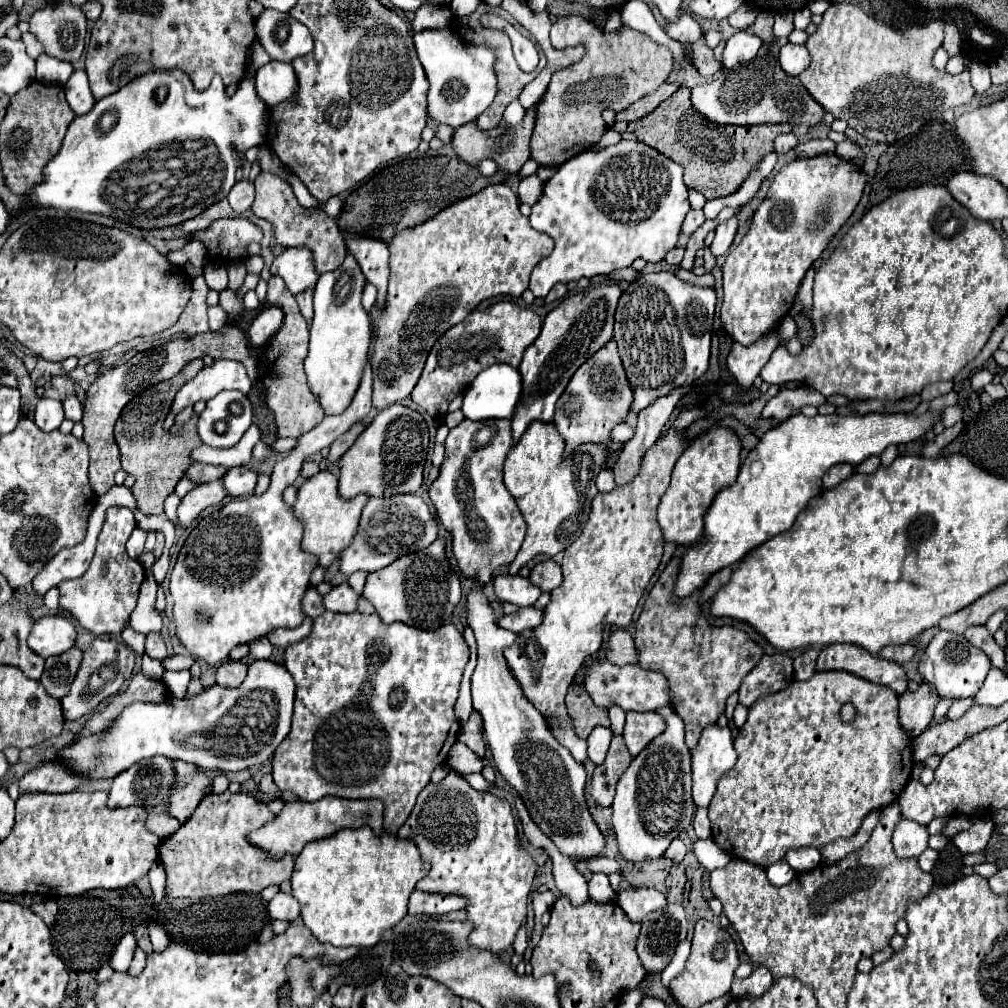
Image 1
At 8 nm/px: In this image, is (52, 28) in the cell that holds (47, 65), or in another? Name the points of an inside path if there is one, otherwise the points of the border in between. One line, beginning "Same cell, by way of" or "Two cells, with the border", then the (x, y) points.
Two cells, with the border (44, 53), (47, 53), (49, 54), (49, 56), (54, 56), (59, 60), (68, 62), (69, 64), (73, 65)

